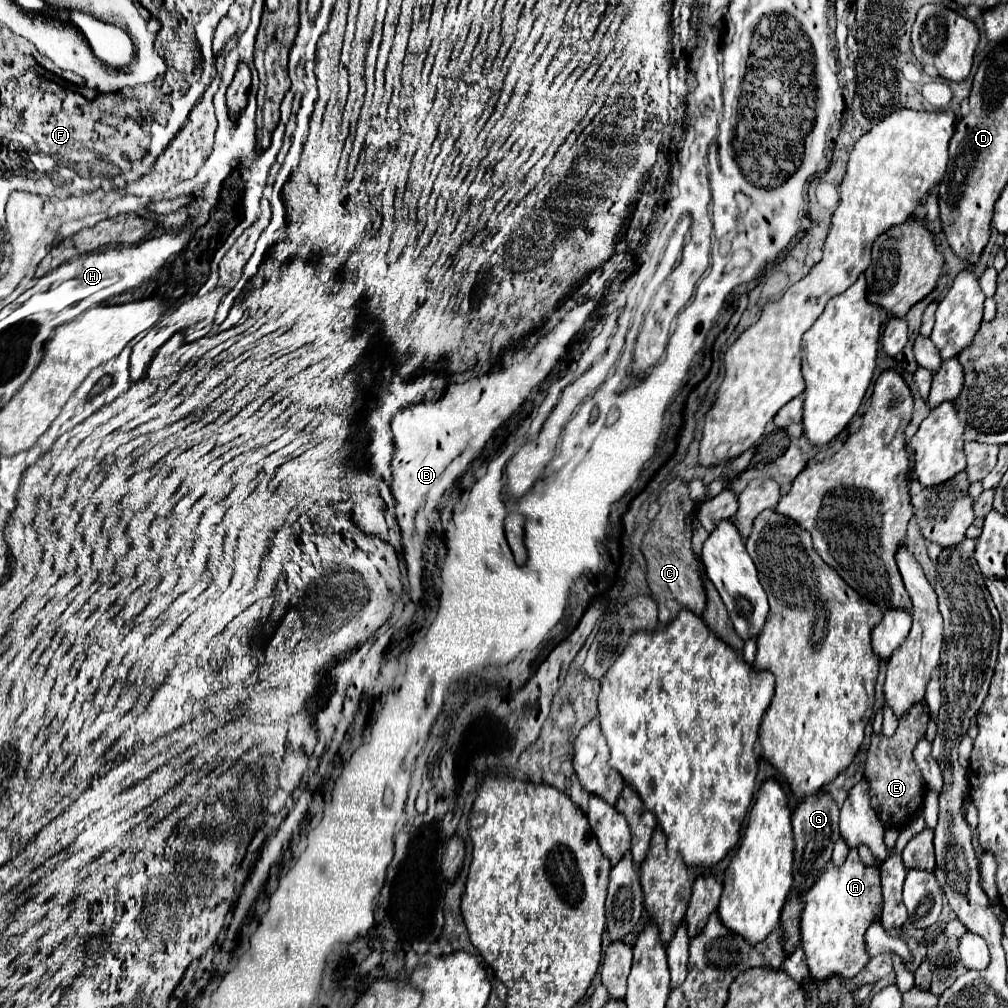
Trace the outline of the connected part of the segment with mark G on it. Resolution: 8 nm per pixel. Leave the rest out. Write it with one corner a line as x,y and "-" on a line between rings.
819,791
817,795
809,795
799,803
797,821
793,821
795,833
795,863
793,863
793,891
807,893
809,887
817,881
821,869
831,859
833,845
839,835
839,805
827,793

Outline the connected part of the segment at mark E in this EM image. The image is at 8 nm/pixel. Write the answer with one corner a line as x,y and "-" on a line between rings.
921,701
921,703
915,703
909,709
909,713
899,719
899,727
893,737
885,737
885,735
871,737
865,777
869,779
869,785
871,785
871,805
887,829
907,827
907,823
911,823
913,815
923,805
925,781
921,779
921,773
913,761
913,747
917,745
917,739
925,733
927,719
929,719
929,707
925,701

